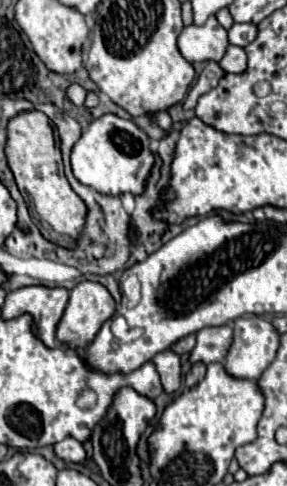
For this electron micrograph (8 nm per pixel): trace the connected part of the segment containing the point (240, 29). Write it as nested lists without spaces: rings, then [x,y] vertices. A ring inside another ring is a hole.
[[[234,23],[234,27],[228,31],[228,41],[232,45],[238,45],[238,47],[246,47],[248,43],[252,43],[256,39],[256,25],[252,23]]]

